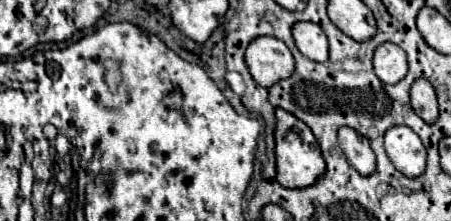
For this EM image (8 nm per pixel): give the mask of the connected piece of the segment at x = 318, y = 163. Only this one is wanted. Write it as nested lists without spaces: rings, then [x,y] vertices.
[[[277,110],[277,130],[275,130],[275,160],[277,160],[277,182],[283,188],[309,188],[313,186],[319,178],[325,176],[327,168],[325,168],[325,160],[321,156],[321,148],[313,136],[313,132],[309,130],[309,126],[305,126],[305,122],[301,122],[299,118],[295,118],[293,114],[285,112],[285,110]]]

